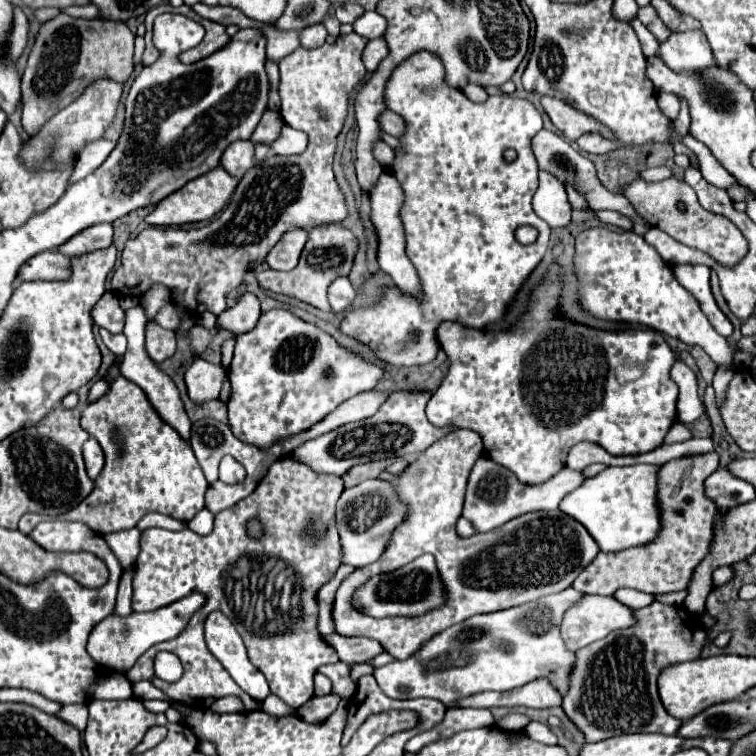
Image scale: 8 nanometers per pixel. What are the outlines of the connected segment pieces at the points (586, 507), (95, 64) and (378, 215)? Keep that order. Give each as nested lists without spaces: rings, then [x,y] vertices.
[[[660,465],[608,467],[596,477],[586,479],[580,489],[574,489],[566,499],[562,499],[560,511],[584,523],[604,553],[646,545],[656,539],[662,527],[658,507],[658,469]]]
[[[66,13],[42,25],[38,39],[30,51],[22,77],[22,125],[28,135],[36,135],[40,127],[70,105],[90,81],[110,77],[124,83],[134,73],[134,35],[124,23],[108,19],[76,19]]]
[[[384,171],[380,175],[380,179],[376,181],[376,185],[372,187],[372,221],[376,225],[378,237],[380,237],[380,247],[378,247],[378,263],[380,267],[394,279],[394,283],[414,295],[416,299],[422,297],[422,285],[420,285],[420,277],[412,265],[412,261],[406,255],[406,235],[404,235],[404,225],[402,225],[402,217],[400,217],[400,209],[404,205],[404,191],[400,187],[400,183],[396,181],[396,177],[388,171]]]

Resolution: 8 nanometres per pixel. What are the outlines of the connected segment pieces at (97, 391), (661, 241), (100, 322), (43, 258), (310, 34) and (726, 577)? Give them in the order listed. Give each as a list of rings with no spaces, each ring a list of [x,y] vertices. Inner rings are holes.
[[[100,379],[100,381],[96,381],[92,387],[90,387],[90,393],[88,393],[88,403],[92,403],[92,401],[98,401],[104,393],[108,391],[108,383],[104,381],[104,379]]]
[[[650,229],[644,239],[656,247],[656,251],[662,255],[662,259],[670,265],[676,265],[676,263],[684,263],[684,261],[694,261],[698,263],[698,255],[700,251],[694,249],[694,247],[688,247],[688,245],[682,245],[678,243],[676,239],[672,239],[670,235],[666,235],[664,231],[660,229]]]
[[[106,291],[102,299],[96,303],[92,311],[94,323],[98,327],[108,329],[110,333],[122,333],[124,329],[124,311],[118,305],[118,297],[112,295],[112,291]]]
[[[42,251],[24,263],[20,269],[20,281],[64,281],[72,275],[70,257],[60,255],[58,251]]]
[[[316,23],[314,27],[306,27],[302,33],[300,33],[300,43],[304,47],[318,47],[326,41],[328,33],[326,33],[326,27],[324,23]]]
[[[718,567],[712,575],[712,581],[714,581],[714,587],[722,587],[726,585],[730,579],[734,577],[734,569],[732,567]]]

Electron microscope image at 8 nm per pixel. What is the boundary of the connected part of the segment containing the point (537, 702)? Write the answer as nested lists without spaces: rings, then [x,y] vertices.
[[[536,679],[524,687],[504,691],[504,693],[476,693],[472,697],[460,699],[460,707],[476,707],[476,709],[492,709],[492,707],[532,707],[532,709],[548,709],[560,707],[562,697],[550,685],[548,679]]]

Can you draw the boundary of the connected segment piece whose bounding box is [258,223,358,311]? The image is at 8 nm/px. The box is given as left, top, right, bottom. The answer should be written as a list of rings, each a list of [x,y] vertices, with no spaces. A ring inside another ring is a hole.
[[[340,223],[322,225],[322,227],[316,227],[308,233],[308,241],[304,245],[304,251],[302,251],[302,257],[300,257],[300,263],[296,265],[296,269],[292,269],[288,273],[272,271],[272,269],[258,273],[258,283],[262,289],[268,289],[272,293],[296,297],[308,305],[314,305],[320,311],[332,311],[328,297],[326,297],[328,287],[330,287],[332,279],[342,277],[342,275],[350,275],[356,251],[358,251],[358,241],[350,229],[346,229]]]

